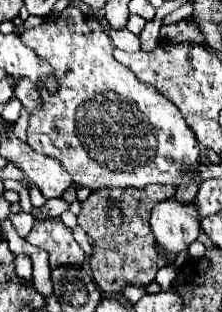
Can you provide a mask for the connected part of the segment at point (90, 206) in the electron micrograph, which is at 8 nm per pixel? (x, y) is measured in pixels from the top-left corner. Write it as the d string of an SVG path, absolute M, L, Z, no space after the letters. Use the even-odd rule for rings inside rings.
M149 184L145 188L115 188L113 192L93 192L83 204L81 214L77 216L79 226L89 234L89 242L93 244L93 256L89 258L93 280L105 294L115 294L127 284L131 286L147 286L155 280L155 274L161 266L171 264L171 260L165 260L161 252L157 252L157 246L153 244L153 232L149 228L151 210L155 204L169 200L175 196L175 188L161 186L161 184ZM103 198L113 198L121 202L123 206L123 224L113 226L103 216Z

